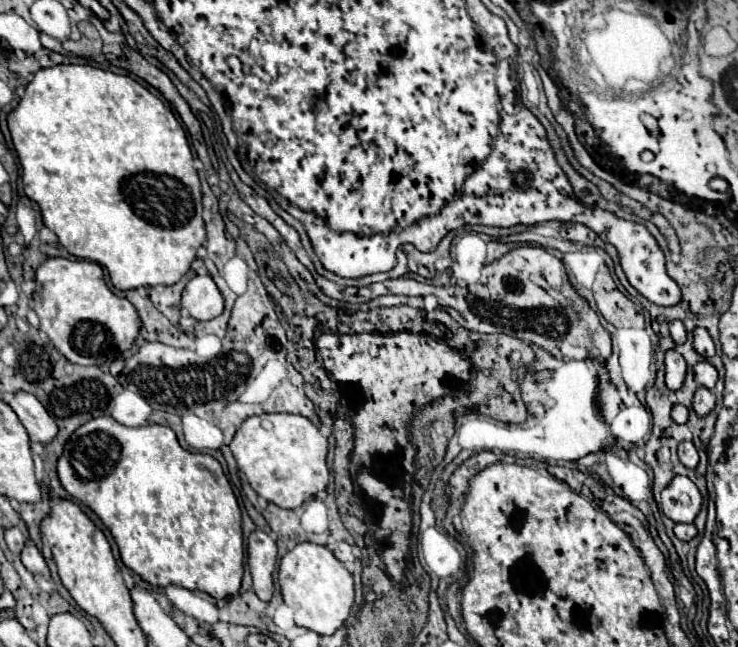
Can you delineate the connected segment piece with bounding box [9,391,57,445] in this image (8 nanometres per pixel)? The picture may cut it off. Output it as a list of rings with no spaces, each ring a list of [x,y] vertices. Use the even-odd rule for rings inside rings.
[[[19,391],[19,393],[15,393],[15,397],[13,397],[13,401],[9,405],[17,413],[23,427],[27,429],[31,441],[47,445],[47,443],[51,443],[55,439],[57,423],[45,411],[45,407],[39,403],[39,399],[35,395]]]

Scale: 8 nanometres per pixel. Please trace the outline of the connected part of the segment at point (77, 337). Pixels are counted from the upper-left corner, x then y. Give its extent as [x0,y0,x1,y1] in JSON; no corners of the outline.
[33,257,143,363]

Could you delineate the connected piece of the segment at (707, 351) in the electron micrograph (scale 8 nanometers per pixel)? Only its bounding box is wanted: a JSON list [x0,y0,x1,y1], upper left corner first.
[693,327,715,357]

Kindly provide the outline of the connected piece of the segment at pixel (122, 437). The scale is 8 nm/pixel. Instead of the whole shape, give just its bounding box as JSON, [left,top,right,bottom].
[57,417,243,599]

